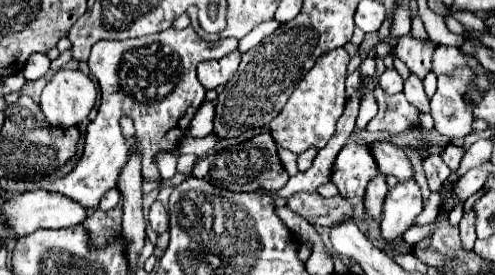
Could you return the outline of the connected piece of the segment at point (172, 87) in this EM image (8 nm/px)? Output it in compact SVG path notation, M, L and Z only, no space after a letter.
M172 27L168 31L138 39L96 43L90 53L88 67L102 87L102 103L96 119L86 129L84 155L70 175L50 185L42 185L42 189L64 193L88 209L96 209L106 191L118 189L118 175L122 173L122 167L126 159L130 159L132 151L130 143L126 143L126 137L122 135L122 115L134 121L134 151L142 159L142 179L160 181L154 155L158 151L172 153L174 149L178 149L180 139L188 133L190 121L206 99L206 89L196 77L198 63L208 59L220 59L236 47L236 39L204 41L192 27Z

